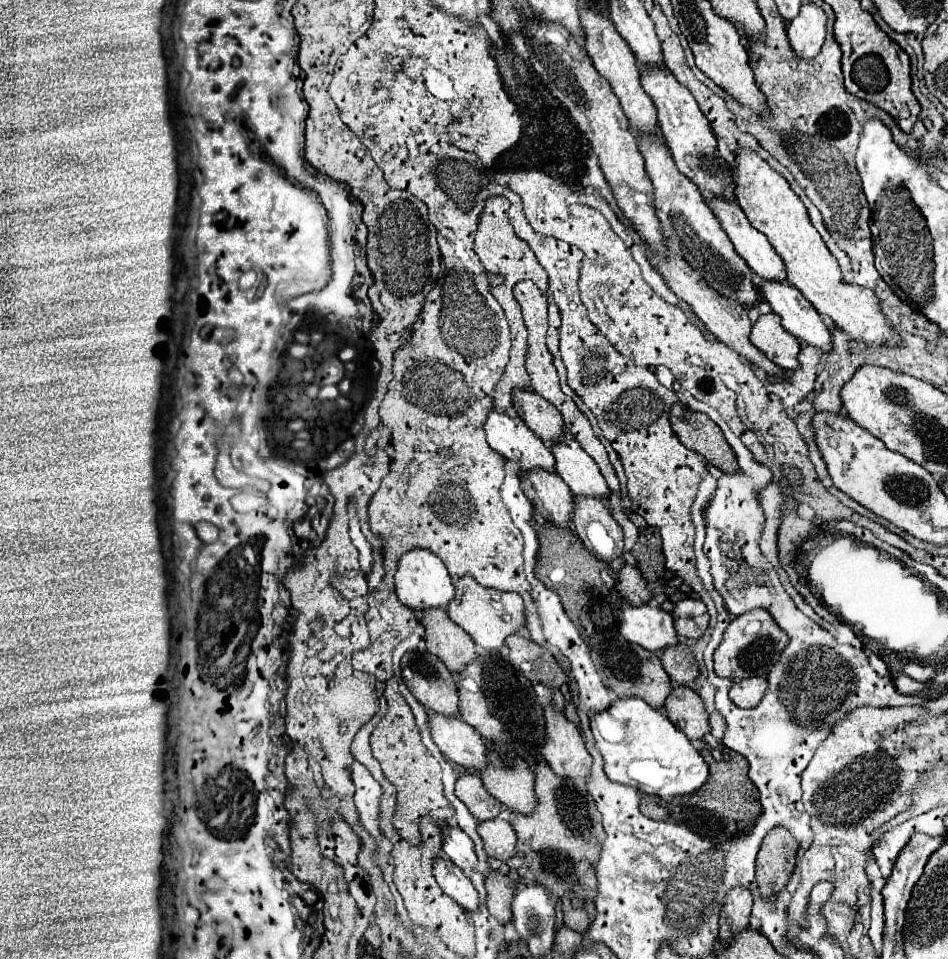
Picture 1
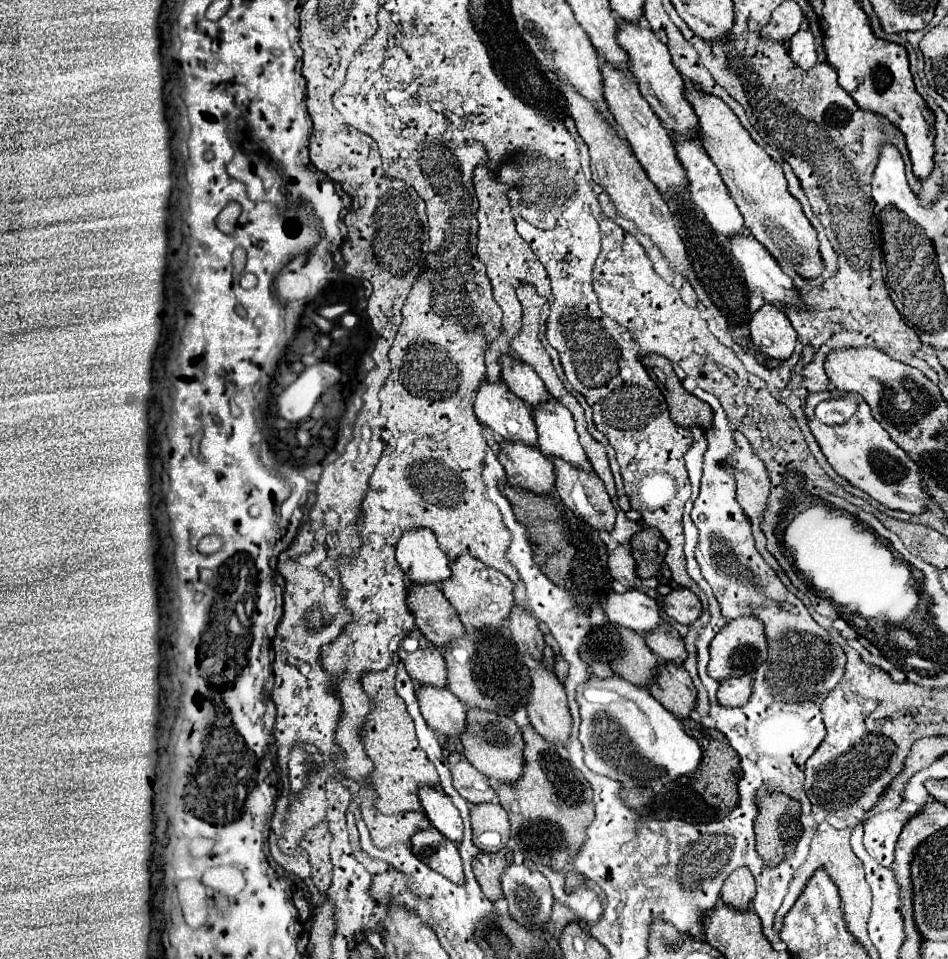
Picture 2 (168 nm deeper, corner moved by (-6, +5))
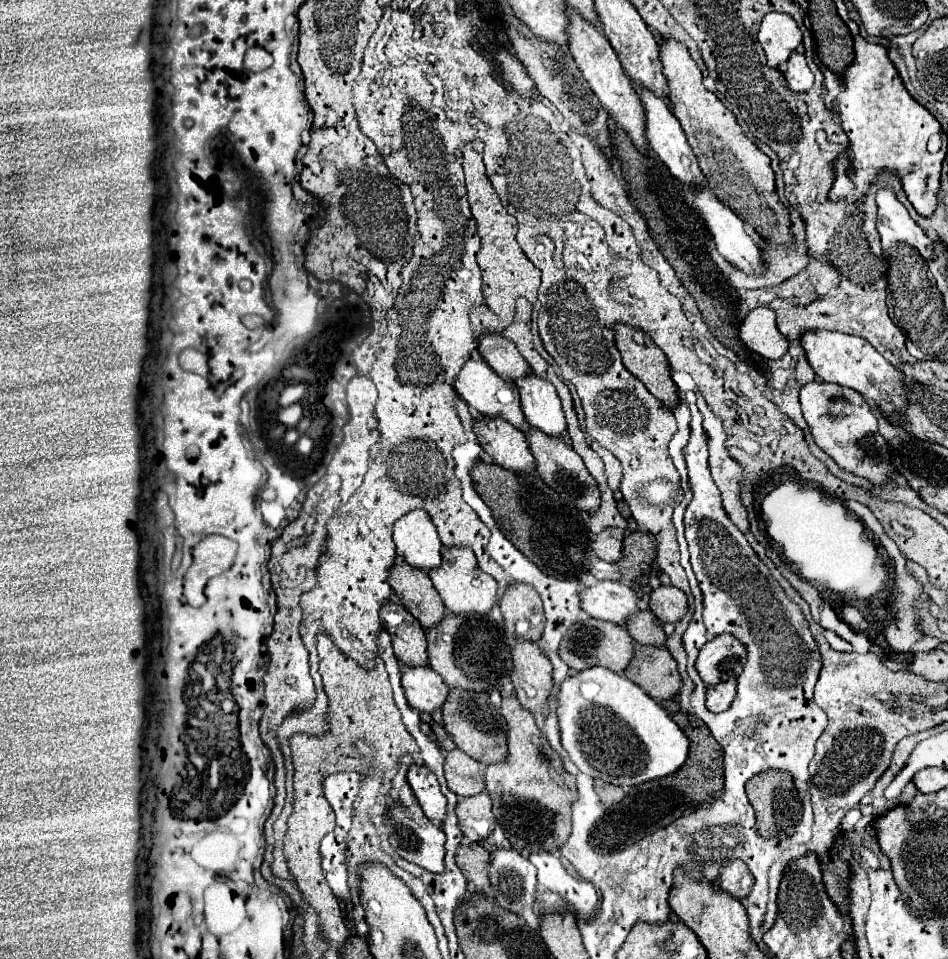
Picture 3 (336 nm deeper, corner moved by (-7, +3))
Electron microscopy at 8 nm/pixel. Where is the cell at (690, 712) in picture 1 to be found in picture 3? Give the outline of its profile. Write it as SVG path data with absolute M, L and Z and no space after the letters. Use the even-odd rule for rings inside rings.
M636 643L636 653L626 669L626 677L656 701L672 699L682 689L678 663L664 647L644 647Z

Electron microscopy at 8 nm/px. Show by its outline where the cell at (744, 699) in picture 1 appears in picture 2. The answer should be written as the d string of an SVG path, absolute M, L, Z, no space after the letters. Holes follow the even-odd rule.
M743 675L721 681L717 691L717 701L723 707L741 707L743 703L747 703L749 695L751 695L751 677Z

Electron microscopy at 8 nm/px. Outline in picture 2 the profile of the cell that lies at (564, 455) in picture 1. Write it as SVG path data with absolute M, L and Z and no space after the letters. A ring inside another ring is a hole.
M553 397L539 403L533 409L533 419L543 455L561 457L577 467L591 469L583 447L579 447L573 415L567 411L567 407L563 407L563 403Z

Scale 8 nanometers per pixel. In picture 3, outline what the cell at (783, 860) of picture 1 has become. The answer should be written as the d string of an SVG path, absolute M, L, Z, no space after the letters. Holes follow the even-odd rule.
M768 771L748 781L748 799L756 811L756 827L762 837L790 837L802 819L802 803L788 773Z

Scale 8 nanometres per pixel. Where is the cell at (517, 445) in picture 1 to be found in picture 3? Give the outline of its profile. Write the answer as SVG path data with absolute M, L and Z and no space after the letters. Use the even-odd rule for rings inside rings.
M468 359L466 365L462 367L462 371L460 371L454 387L456 387L458 395L460 395L460 399L464 399L470 407L474 407L480 415L504 419L504 421L508 421L510 425L514 425L516 429L522 429L522 425L526 423L526 421L524 421L522 407L520 407L518 389L516 389L514 385L510 385L508 381L504 381L502 377L498 377L498 375L488 367L488 363L476 361L476 359Z

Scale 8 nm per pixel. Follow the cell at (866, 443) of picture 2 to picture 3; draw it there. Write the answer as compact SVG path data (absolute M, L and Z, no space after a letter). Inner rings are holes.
M808 383L802 387L802 415L810 427L810 433L816 441L816 445L830 455L838 467L842 467L844 471L858 475L862 479L868 479L872 485L876 487L884 487L886 483L892 481L896 473L896 467L892 465L892 451L890 445L886 443L886 439L880 435L878 431L878 419L872 413L870 405L864 401L864 397L848 387L842 385L834 385L834 383ZM834 399L846 399L850 401L848 409L844 411L842 417L838 419L830 419L826 415L830 401Z

